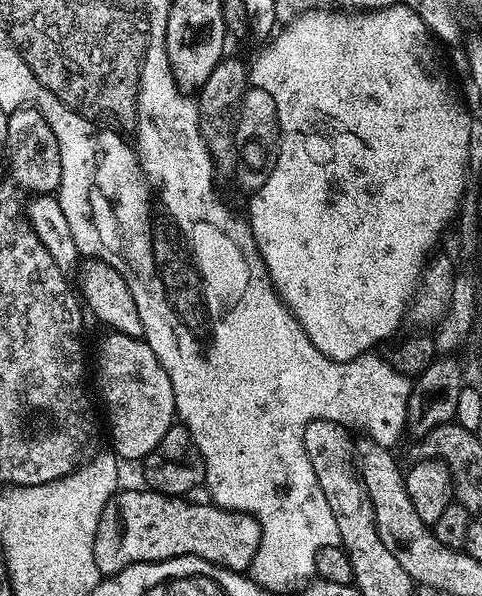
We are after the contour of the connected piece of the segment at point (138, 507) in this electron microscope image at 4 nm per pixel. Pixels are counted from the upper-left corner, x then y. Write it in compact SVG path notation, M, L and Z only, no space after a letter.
M121 488L106 503L98 519L98 531L94 535L94 563L102 575L111 575L143 561L165 561L175 557L197 557L212 565L221 565L235 573L247 574L250 563L260 546L260 525L248 513L236 513L218 505L195 505L184 501L183 496L169 495L151 488Z

